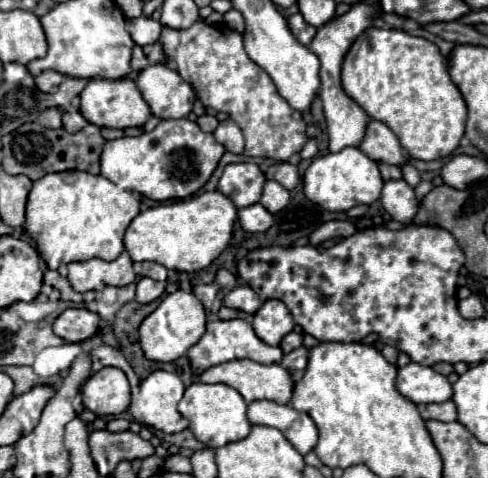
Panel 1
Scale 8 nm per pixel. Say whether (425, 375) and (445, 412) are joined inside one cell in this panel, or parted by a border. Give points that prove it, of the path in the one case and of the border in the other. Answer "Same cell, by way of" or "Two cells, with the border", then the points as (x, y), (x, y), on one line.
Two cells, with the border (418, 405), (447, 402), (447, 400), (452, 399)

